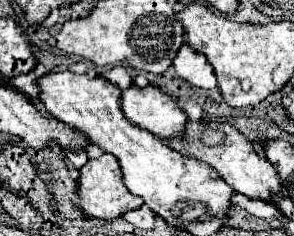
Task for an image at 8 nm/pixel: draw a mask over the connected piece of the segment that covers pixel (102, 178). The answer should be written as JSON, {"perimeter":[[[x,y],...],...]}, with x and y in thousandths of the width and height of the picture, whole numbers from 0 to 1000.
{"perimeter":[[[347,653],[340,669],[299,678],[299,695],[272,720],[265,797],[272,797],[279,898],[293,915],[320,915],[320,924],[347,924],[347,932],[408,924],[435,890],[463,890],[469,873],[490,864],[483,839],[442,822],[442,805],[422,788],[415,729],[408,729],[408,695],[401,695],[401,678],[395,678],[388,653]]]}

